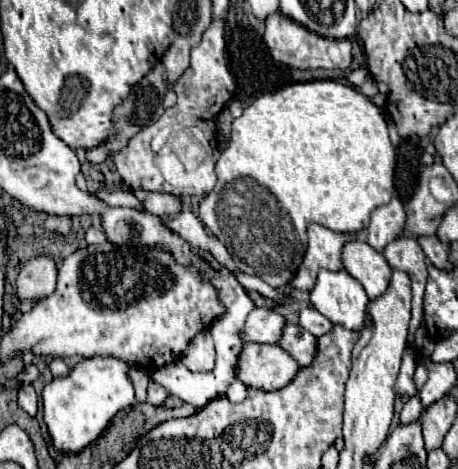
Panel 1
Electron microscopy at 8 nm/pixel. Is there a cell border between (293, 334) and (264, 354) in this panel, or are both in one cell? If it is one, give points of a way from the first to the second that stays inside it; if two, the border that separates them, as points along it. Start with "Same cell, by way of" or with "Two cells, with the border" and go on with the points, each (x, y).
Two cells, with the border (276, 344), (278, 345), (278, 347), (285, 349), (294, 358), (294, 361), (298, 362), (298, 365), (301, 368)

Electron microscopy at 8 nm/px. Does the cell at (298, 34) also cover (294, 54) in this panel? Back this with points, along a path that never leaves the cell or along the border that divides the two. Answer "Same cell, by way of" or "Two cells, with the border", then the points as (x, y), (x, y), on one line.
Same cell, by way of (294, 44)

